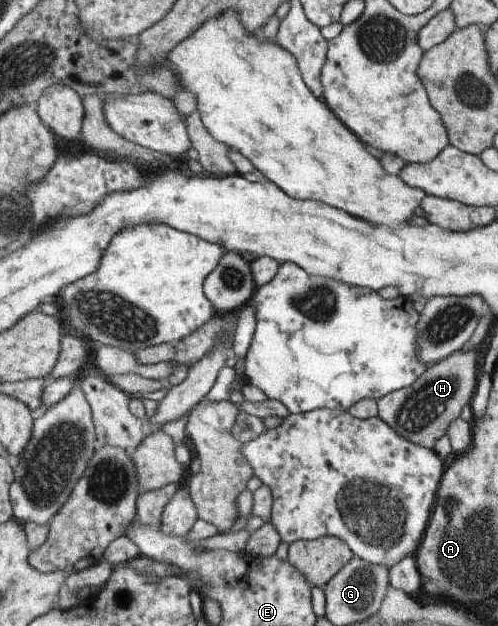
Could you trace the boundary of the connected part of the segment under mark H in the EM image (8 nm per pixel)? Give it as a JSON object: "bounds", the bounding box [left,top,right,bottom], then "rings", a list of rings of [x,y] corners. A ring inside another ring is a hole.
{"bounds":[376,351,476,449],"rings":[[[475,351],[453,352],[445,359],[429,367],[407,387],[387,392],[377,398],[376,407],[379,419],[382,419],[395,433],[408,442],[432,449],[433,443],[445,433],[447,426],[459,416],[463,405],[470,403],[473,388],[476,387]]]}

